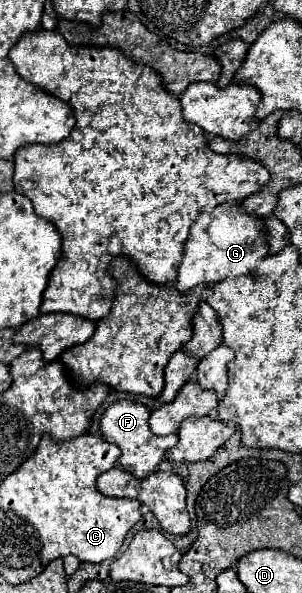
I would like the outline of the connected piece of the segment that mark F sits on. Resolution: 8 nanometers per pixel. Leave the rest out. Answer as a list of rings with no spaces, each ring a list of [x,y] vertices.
[[[122,399],[122,401],[112,403],[104,411],[102,421],[100,421],[100,431],[102,431],[104,439],[110,441],[110,443],[114,443],[114,445],[118,445],[122,449],[122,455],[118,459],[118,467],[124,469],[126,473],[132,473],[138,479],[154,473],[154,469],[158,467],[158,463],[164,459],[164,453],[178,443],[178,435],[156,437],[150,431],[150,427],[148,427],[148,417],[150,417],[150,411],[148,411],[146,405],[142,405],[138,401]]]

